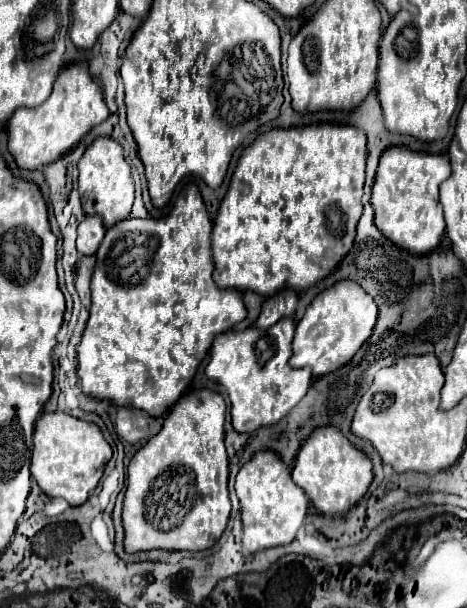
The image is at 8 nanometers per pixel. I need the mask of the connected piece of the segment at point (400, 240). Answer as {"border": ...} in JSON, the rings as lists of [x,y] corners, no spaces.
{"border":[[[388,147],[378,163],[376,181],[372,187],[372,207],[376,227],[394,245],[422,255],[438,247],[444,235],[444,215],[438,201],[438,187],[450,177],[450,161],[444,155],[418,153],[406,147]]]}

